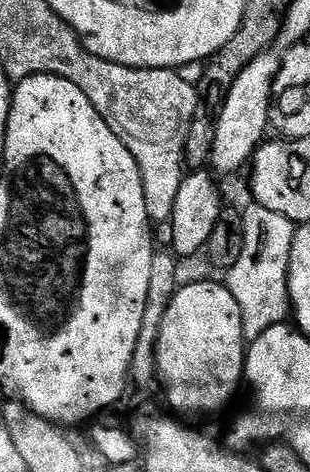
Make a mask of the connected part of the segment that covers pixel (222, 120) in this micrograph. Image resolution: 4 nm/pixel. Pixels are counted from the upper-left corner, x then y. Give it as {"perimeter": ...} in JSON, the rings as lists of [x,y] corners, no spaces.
{"perimeter":[[[274,49],[267,50],[247,65],[245,72],[237,76],[229,96],[218,111],[215,119],[217,136],[213,140],[213,152],[209,163],[210,169],[216,175],[235,174],[243,165],[244,169],[268,137],[267,121],[271,118],[271,110],[273,114],[275,77],[279,74],[281,61],[280,55],[275,53]]]}

